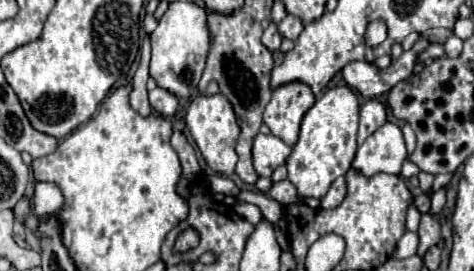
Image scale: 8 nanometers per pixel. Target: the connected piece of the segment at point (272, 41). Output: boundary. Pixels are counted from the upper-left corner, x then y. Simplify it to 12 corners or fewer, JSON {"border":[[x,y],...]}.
{"border":[[275,23],[265,29],[263,45],[269,51],[277,51],[283,37]]}

